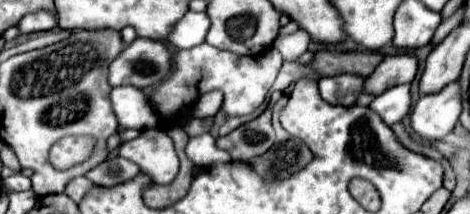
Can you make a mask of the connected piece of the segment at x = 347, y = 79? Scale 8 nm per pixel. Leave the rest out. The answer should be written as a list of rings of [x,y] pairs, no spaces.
[[[355,73],[335,75],[335,77],[321,77],[319,79],[319,91],[321,97],[331,105],[353,105],[357,95],[361,93],[365,83],[365,77],[359,77]]]

